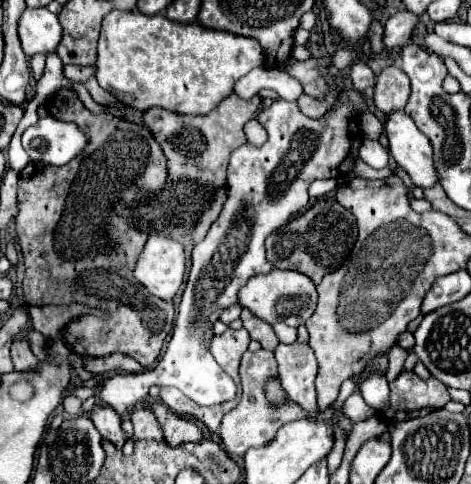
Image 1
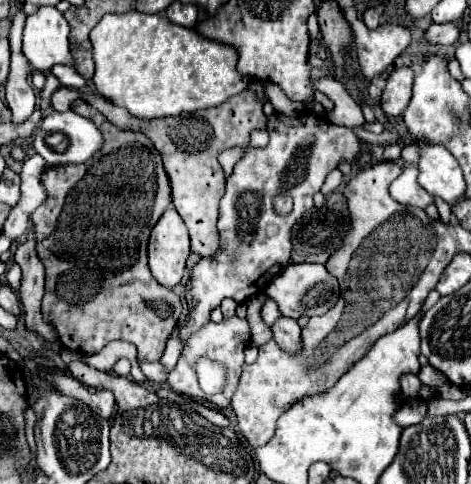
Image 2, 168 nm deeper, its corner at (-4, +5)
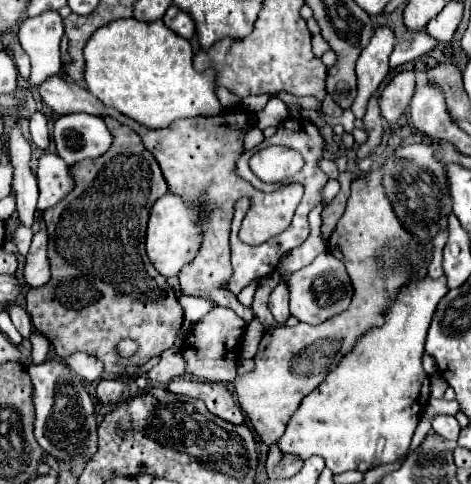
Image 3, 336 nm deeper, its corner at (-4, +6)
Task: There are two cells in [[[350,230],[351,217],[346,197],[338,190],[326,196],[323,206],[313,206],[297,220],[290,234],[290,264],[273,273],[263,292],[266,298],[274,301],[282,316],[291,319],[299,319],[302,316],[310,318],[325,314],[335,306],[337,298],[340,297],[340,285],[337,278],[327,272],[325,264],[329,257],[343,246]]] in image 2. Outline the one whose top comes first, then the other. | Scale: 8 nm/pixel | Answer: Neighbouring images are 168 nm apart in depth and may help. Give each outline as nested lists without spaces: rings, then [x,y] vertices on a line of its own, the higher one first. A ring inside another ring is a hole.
[[[336,190],[326,196],[326,203],[323,206],[313,206],[308,213],[297,220],[290,234],[290,263],[313,263],[325,265],[329,257],[336,254],[336,251],[343,246],[346,236],[351,230],[350,211],[343,193]]]
[[[290,263],[273,276],[263,292],[266,298],[274,301],[282,316],[291,319],[320,316],[335,306],[340,297],[340,285],[336,277],[327,272],[325,265],[313,263]]]

